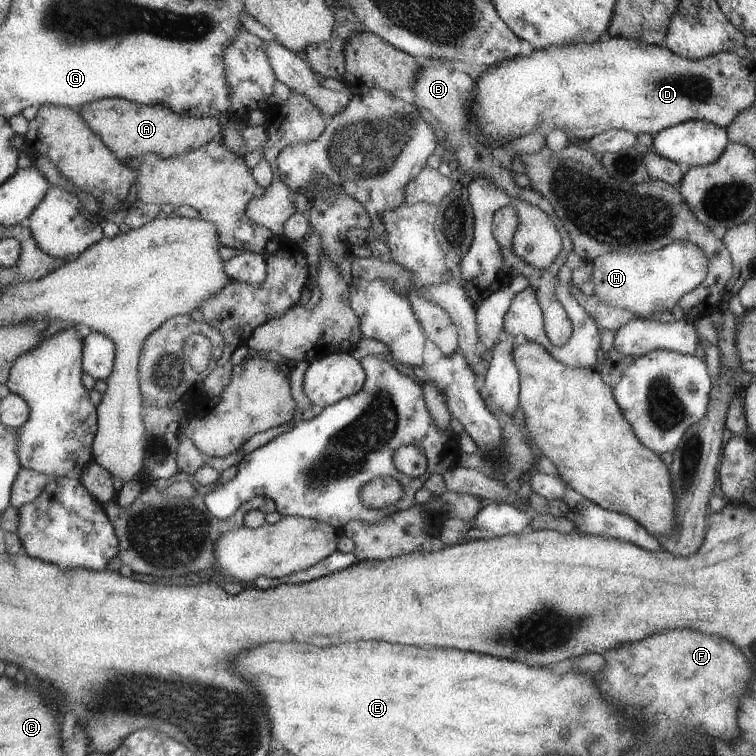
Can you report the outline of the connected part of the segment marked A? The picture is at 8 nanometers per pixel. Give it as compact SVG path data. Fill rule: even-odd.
M120 97L94 101L80 112L120 160L148 153L165 159L180 156L203 147L220 134L220 122L217 118L182 116L167 106L146 106L128 99L120 100Z

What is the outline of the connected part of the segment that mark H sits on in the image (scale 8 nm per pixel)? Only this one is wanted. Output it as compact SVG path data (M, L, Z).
M676 241L651 253L606 253L591 264L594 295L605 305L623 308L648 319L654 313L671 311L684 295L694 291L707 276L710 258L698 245Z

